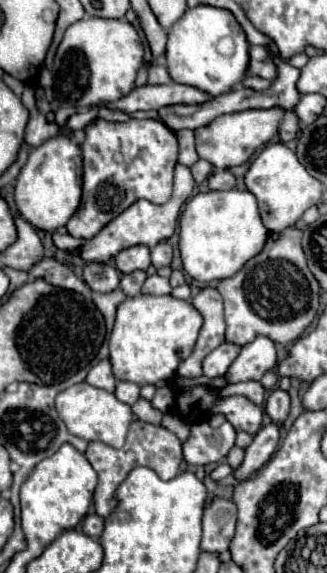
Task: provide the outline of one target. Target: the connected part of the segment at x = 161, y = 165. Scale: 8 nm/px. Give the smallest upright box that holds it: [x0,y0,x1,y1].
[66,119,178,239]

